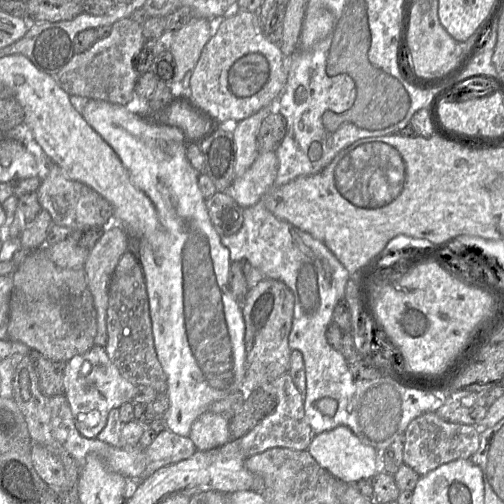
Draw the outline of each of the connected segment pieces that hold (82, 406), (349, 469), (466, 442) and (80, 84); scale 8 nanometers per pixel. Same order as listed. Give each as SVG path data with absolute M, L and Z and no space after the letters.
M94 345L86 353L76 355L66 362L63 382L64 395L70 404L75 426L86 438L96 438L107 423L108 413L131 402L136 393L136 385L121 375L105 348L99 345Z
M338 426L331 431L315 435L307 451L321 467L344 483L355 484L361 479L372 479L378 472L382 471L378 452L363 444L345 426Z
M425 412L413 419L406 428L403 449L403 463L419 476L424 476L440 465L458 459L470 459L480 445L480 429L473 425L451 423L435 412Z
M131 17L116 21L111 26L109 35L98 39L89 49L83 53L75 53L69 62L64 65L55 76L60 87L70 96L88 99L103 100L113 104L128 105L133 99L133 90L136 80L136 72L132 68L133 58L144 47L142 25L135 22Z

